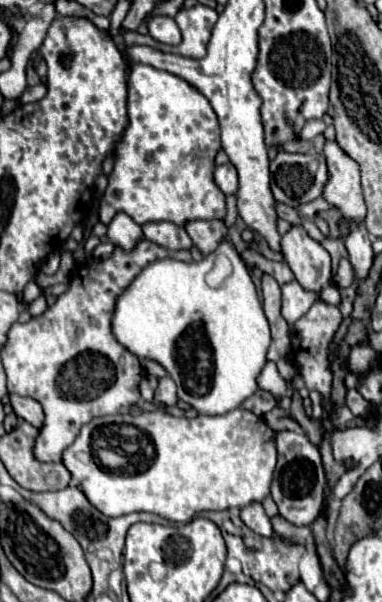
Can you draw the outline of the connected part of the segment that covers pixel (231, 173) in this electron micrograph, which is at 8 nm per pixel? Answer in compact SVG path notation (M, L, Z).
M225 163L225 165L219 165L215 167L215 183L217 187L225 193L225 195L235 195L237 193L237 171L231 163Z

